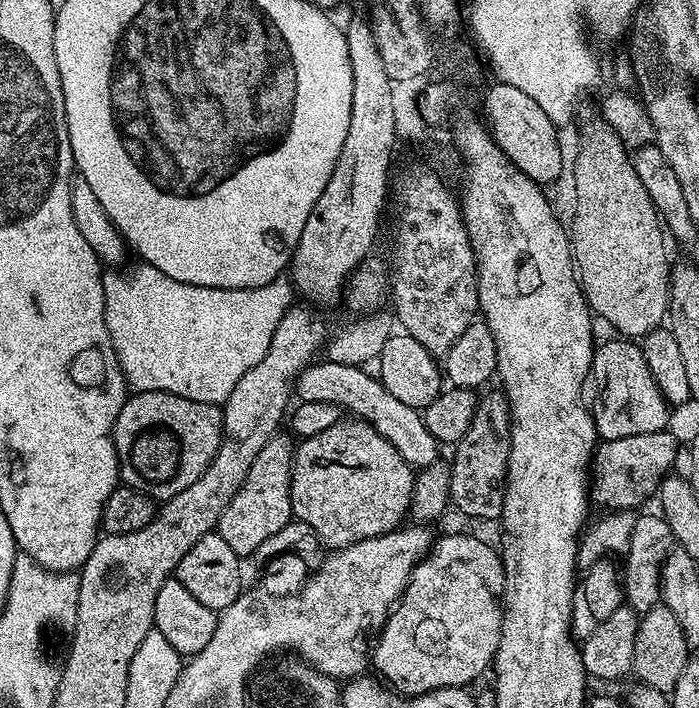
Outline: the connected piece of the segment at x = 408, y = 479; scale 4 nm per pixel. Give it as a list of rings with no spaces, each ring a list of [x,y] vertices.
[[[341,418],[322,434],[303,437],[292,458],[292,515],[302,521],[329,549],[345,548],[366,538],[397,531],[405,523],[412,501],[414,470],[382,434],[359,418]]]

